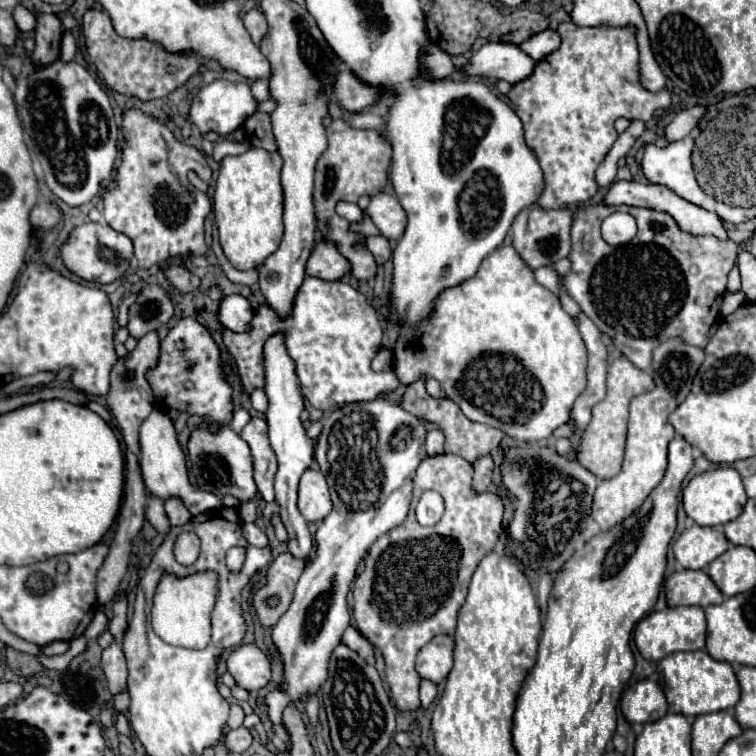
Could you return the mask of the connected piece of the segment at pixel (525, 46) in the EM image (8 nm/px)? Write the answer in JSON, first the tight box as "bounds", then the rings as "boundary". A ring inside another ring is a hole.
{"bounds":[519,30,561,60],"boundary":[[[543,30],[543,32],[531,36],[529,40],[525,40],[523,44],[519,44],[519,48],[535,60],[543,60],[547,54],[555,52],[559,48],[559,44],[561,44],[561,38],[555,30]]]}

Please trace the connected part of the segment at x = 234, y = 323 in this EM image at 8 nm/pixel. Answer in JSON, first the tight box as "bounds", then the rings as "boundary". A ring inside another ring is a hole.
{"bounds":[219,296,253,332],"boundary":[[[227,296],[219,306],[219,320],[231,332],[249,332],[253,320],[253,308],[243,296]]]}

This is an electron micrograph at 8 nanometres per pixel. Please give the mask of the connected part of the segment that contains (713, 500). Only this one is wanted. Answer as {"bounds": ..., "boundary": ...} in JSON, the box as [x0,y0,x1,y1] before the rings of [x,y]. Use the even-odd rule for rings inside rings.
{"bounds":[683,468,747,526],"boundary":[[[717,468],[697,474],[683,490],[683,508],[687,516],[699,526],[723,526],[737,518],[747,502],[743,480],[735,468]]]}

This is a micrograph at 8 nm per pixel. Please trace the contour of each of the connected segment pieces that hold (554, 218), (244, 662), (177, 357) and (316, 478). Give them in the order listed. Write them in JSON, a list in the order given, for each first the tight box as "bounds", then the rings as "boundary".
[{"bounds":[513,204,573,268],"boundary":[[[533,204],[525,208],[513,222],[513,246],[523,258],[523,262],[531,268],[543,268],[549,264],[559,262],[561,258],[567,258],[571,252],[571,222],[573,222],[573,210],[545,210],[539,204]]]},{"bounds":[227,644,271,690],"boundary":[[[255,644],[235,648],[227,658],[227,670],[245,690],[261,690],[271,680],[271,664],[265,652]]]},{"bounds":[147,318,233,432],"boundary":[[[181,318],[161,340],[155,368],[147,372],[155,400],[167,408],[201,416],[211,432],[229,426],[233,420],[233,388],[223,376],[221,352],[209,330],[195,318]]]},{"bounds":[297,470,331,522],"boundary":[[[307,470],[299,480],[297,506],[307,522],[321,522],[331,510],[329,486],[319,470]]]}]

